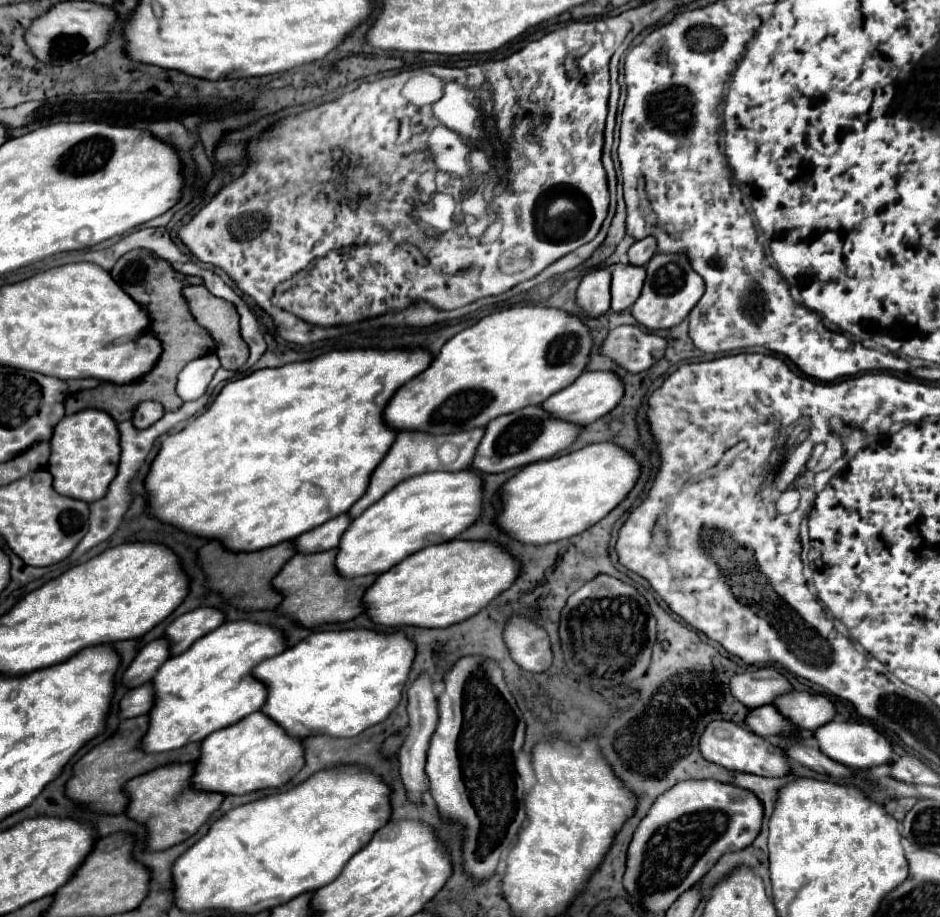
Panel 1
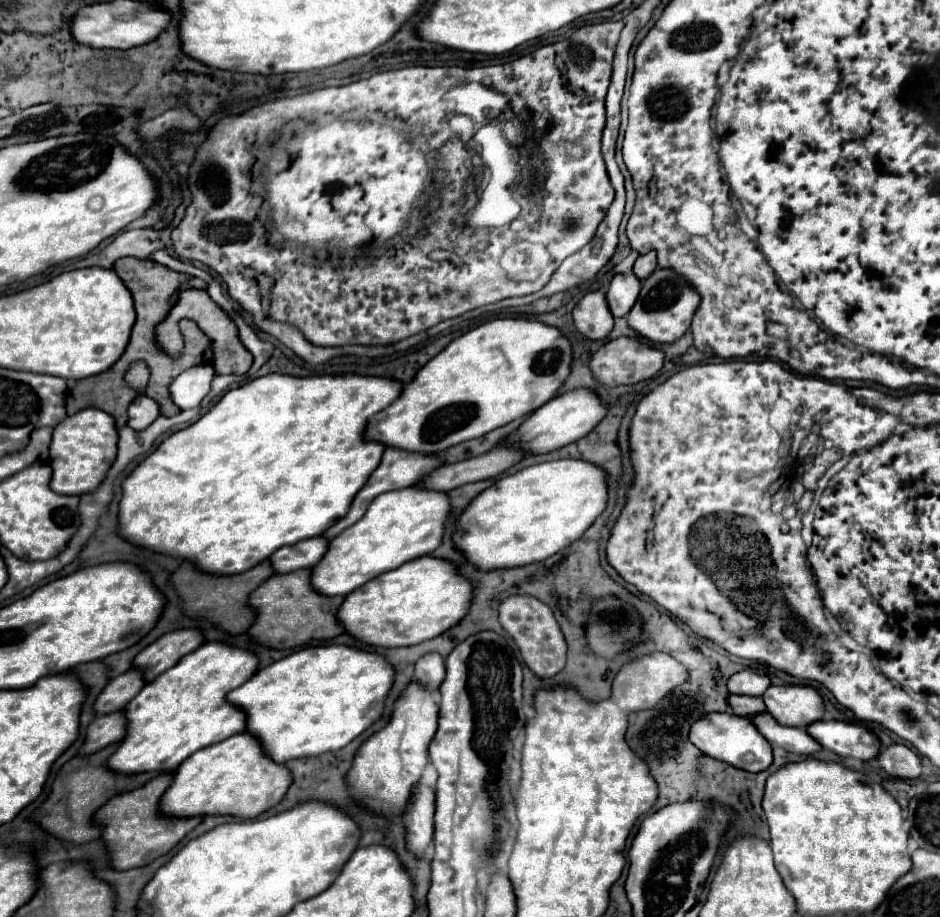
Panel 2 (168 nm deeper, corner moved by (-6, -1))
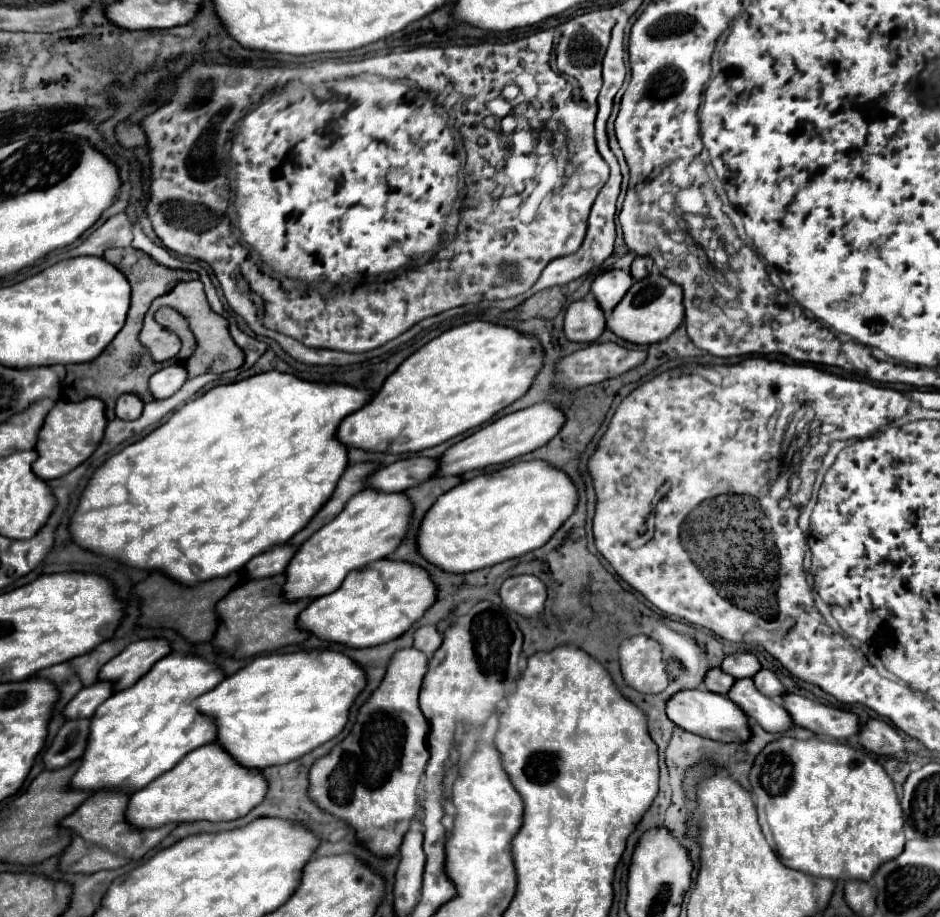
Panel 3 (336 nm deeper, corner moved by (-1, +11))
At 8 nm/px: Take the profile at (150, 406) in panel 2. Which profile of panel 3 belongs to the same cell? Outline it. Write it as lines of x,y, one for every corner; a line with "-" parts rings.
122,394
116,402
116,416
122,420
136,420
144,410
144,402
136,394

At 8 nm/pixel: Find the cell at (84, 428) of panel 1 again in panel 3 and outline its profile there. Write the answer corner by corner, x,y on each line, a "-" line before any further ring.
86,398
80,402
56,402
38,434
38,460
32,466
34,474
42,480
54,480
72,472
98,448
100,440
104,438
106,424
108,420
104,416
104,404
98,398

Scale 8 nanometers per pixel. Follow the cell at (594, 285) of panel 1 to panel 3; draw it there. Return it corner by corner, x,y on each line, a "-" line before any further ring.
586,296
582,300
574,300
566,308
564,316
564,334
572,342
596,342
606,328
606,318
598,302

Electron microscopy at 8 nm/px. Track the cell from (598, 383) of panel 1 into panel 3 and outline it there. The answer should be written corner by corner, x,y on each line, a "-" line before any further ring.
538,402
524,410
506,414
506,416
486,424
484,428
476,430
468,438
460,440
452,448
448,448
444,452
444,456
440,458
438,476
450,476
450,474
460,476
468,470
486,468
490,464
502,464
502,462
514,460
518,456
524,456
528,452
534,452
534,450
542,448
544,444
548,444
548,440
552,440
562,430
564,422
566,422
566,416
562,414
560,406
554,406
552,402

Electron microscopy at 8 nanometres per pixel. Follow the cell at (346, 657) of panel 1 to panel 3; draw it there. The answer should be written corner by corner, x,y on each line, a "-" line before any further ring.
314,648
314,650
298,650
288,654
266,654
256,656
250,664
240,668
236,674
224,678
214,690
202,694
198,698
198,708
212,716
218,726
218,742
226,752
230,752
242,766
264,770
274,764
292,762
324,742
336,738
346,722
354,700
366,688
368,678
358,662
348,658
342,652

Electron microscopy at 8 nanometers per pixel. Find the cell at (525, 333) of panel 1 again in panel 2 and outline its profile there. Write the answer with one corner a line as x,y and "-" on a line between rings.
503,318
485,322
455,338
445,350
431,358
415,374
415,378
403,386
401,396
391,406
369,418
363,436
369,442
379,442
383,446
393,446
407,452
437,454
461,442
485,436
487,432
517,418
529,416
555,396
569,376
569,366
571,344
561,334
561,330
535,320

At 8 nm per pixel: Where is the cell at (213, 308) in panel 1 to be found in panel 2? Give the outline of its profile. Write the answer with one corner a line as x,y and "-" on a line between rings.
183,290
179,294
177,304
169,310
167,318
163,322
159,322
157,328
155,328
155,344
161,350
165,350
165,344
173,342
173,330
177,330
177,322
181,318
189,318
189,320
197,322
201,332
211,340
213,368
215,368
217,376
221,376
221,374
245,374
251,368
253,358
251,358
251,354
247,350
243,350
243,344
239,342
239,336
237,336
233,320
209,298
209,294
205,290

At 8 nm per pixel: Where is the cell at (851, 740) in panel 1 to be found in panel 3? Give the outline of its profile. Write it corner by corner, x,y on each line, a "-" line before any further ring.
796,694
784,696
784,708
792,716
794,724
808,728
814,734
824,734
824,736
846,740
858,734
860,730
860,720
854,712
830,708
820,702
796,696

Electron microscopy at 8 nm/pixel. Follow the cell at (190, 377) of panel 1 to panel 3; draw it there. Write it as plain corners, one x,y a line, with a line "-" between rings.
168,366
150,378
150,392
158,400
170,398
176,390
180,390
180,386
184,386
184,382
188,382
186,368
184,366

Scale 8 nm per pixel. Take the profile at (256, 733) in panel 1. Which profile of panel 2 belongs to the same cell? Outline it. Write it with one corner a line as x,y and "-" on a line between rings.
241,732
237,736
231,736
223,740
221,744
213,744
209,748
203,748
189,756
177,770
171,786
165,790
165,794
159,800
159,814
171,816
171,818
191,818
191,816
241,816
241,818
257,818
265,810
279,804
279,800
285,796
287,788
291,784
291,774
285,766
277,766
271,762
265,754
259,742
251,740
247,732

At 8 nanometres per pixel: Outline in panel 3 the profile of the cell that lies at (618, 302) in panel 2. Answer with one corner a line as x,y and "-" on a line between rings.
606,270
602,272
594,284
592,284
592,294
598,300
600,308
604,312
610,312
616,308
616,304
622,300
622,296
628,292
632,286
632,276
626,270

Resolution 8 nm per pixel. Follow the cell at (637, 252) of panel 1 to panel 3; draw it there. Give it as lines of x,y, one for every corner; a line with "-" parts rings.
636,256
632,266
630,266
630,274
636,278
636,280
642,280
650,274
650,266
652,266
652,260
650,256

